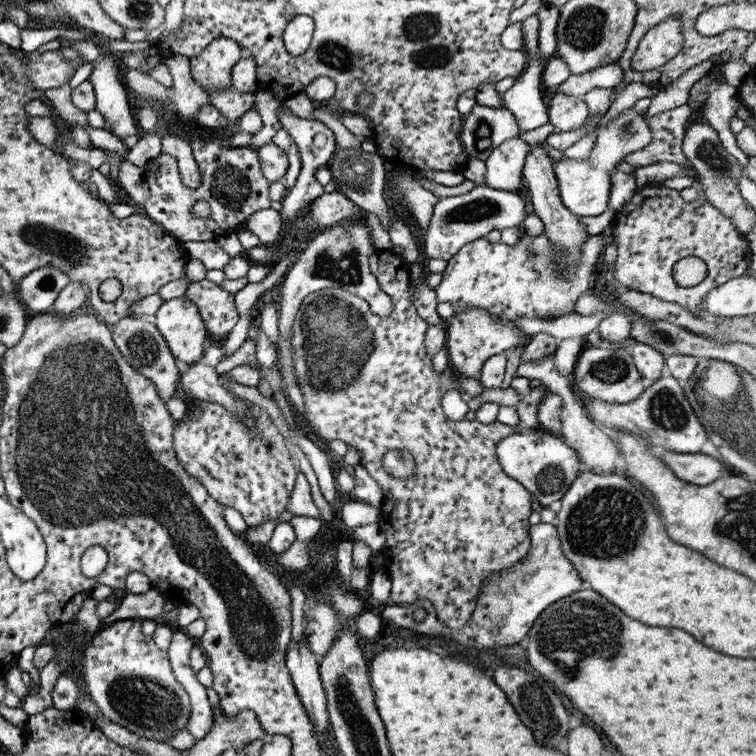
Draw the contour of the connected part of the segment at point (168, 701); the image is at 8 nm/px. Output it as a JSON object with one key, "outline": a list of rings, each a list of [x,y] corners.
{"outline":[[[116,620],[101,628],[83,651],[83,692],[107,721],[143,738],[165,742],[189,719],[188,694],[175,681],[167,654],[141,629],[140,620]]]}

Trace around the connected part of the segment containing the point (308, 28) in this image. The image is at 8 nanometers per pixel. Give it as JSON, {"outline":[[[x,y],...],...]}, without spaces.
{"outline":[[[306,14],[293,16],[283,29],[281,41],[289,55],[301,55],[306,52],[313,32],[313,21]]]}

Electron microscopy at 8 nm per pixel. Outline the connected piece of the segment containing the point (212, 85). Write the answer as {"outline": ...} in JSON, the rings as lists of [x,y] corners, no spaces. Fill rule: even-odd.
{"outline":[[[215,38],[201,52],[188,58],[189,77],[207,96],[218,89],[230,88],[230,73],[240,60],[240,46],[231,38]]]}

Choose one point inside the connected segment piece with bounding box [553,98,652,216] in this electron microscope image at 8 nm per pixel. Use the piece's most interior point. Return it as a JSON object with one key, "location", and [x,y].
{"location":[583,186]}

